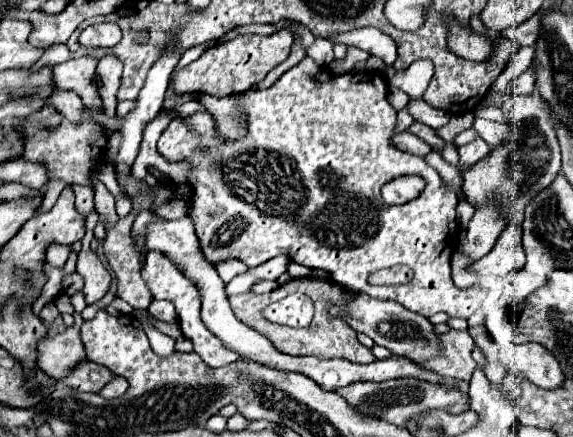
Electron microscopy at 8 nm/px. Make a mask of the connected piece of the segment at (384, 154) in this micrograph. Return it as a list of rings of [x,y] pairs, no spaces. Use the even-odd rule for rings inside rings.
[[[305,56],[271,88],[245,92],[243,108],[249,120],[249,134],[243,140],[219,140],[213,116],[209,112],[195,112],[187,120],[173,120],[157,144],[157,150],[167,160],[189,160],[193,164],[189,176],[193,184],[189,216],[195,222],[201,250],[209,262],[239,258],[247,266],[259,266],[279,254],[287,254],[297,264],[329,272],[353,292],[401,302],[401,306],[427,318],[437,312],[469,318],[481,306],[485,296],[481,288],[459,290],[451,280],[449,256],[457,248],[459,234],[455,218],[457,196],[441,184],[441,176],[425,158],[407,154],[391,142],[397,134],[397,110],[387,102],[387,82],[381,74],[349,72],[335,76]],[[409,174],[425,180],[423,192],[407,204],[387,206],[381,198],[381,186]],[[393,264],[407,264],[415,272],[413,280],[396,286],[367,284],[369,274]]]

